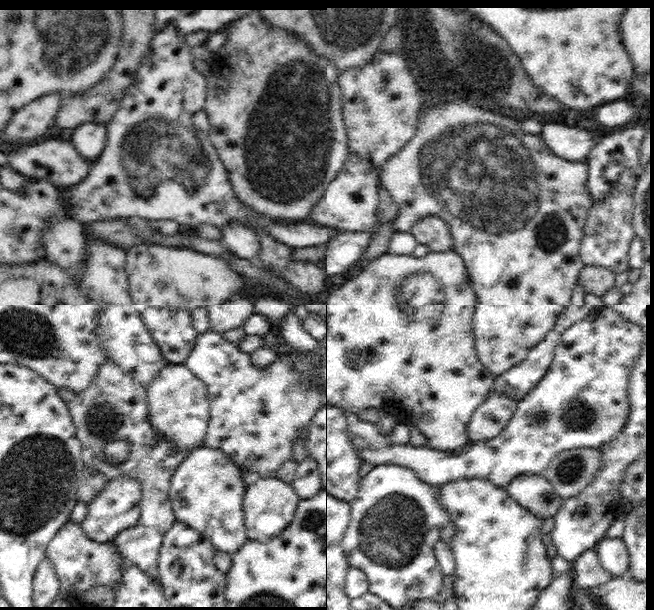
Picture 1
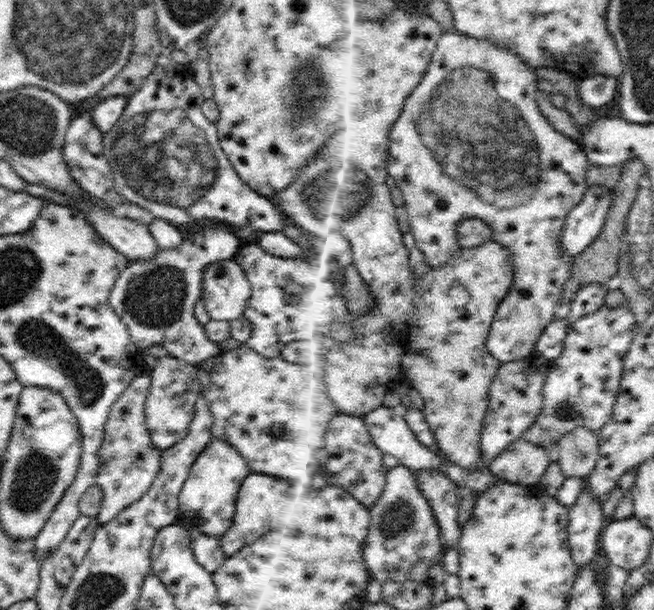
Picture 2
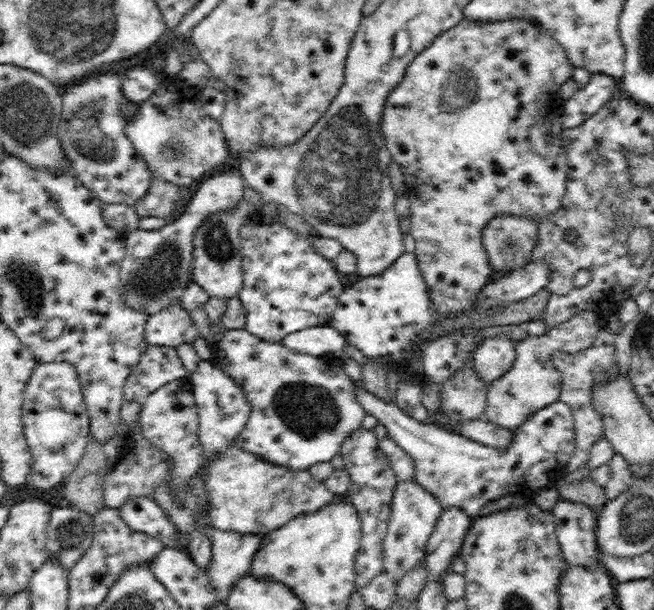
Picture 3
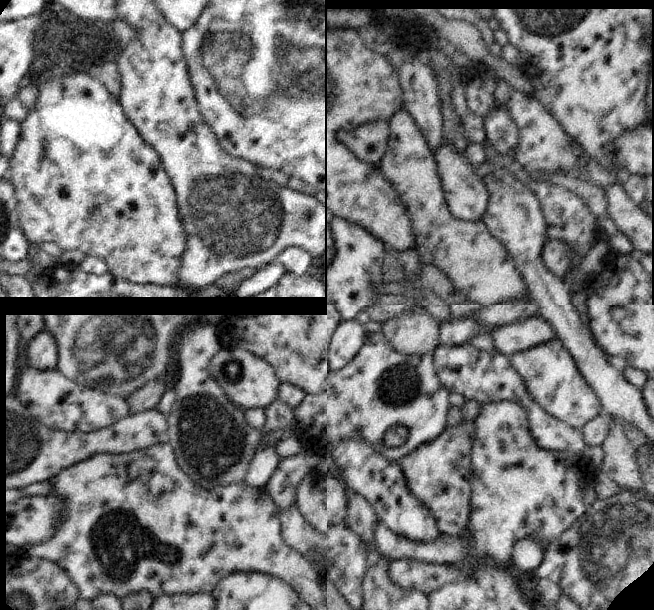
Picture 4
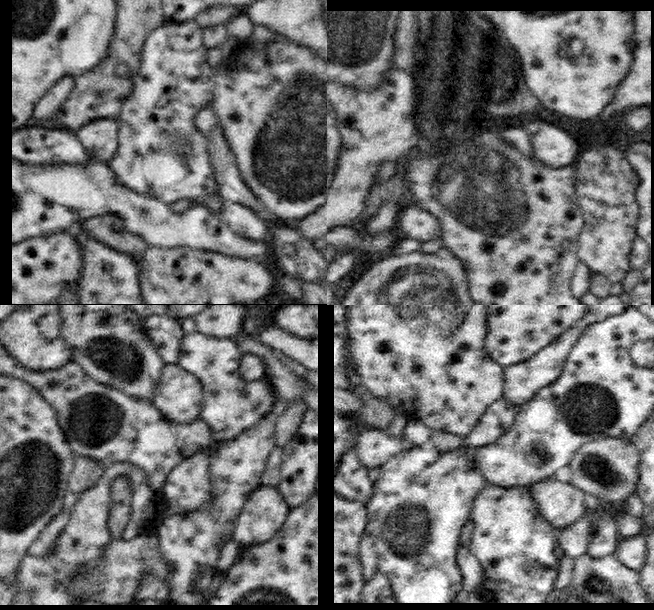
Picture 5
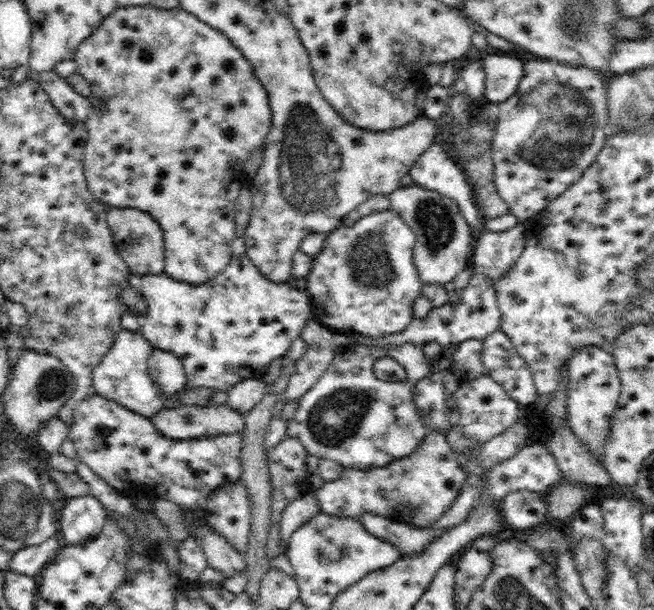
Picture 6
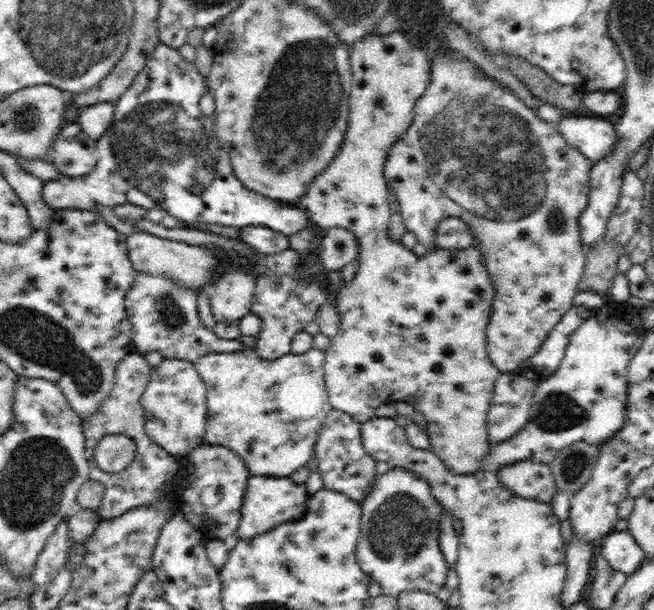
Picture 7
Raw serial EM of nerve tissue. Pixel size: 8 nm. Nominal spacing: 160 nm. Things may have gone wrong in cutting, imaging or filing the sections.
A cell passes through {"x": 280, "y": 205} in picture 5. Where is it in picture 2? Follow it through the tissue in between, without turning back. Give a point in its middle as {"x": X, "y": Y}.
{"x": 279, "y": 61}

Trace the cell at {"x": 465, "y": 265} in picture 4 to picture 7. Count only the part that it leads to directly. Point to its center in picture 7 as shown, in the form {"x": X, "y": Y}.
{"x": 414, "y": 329}

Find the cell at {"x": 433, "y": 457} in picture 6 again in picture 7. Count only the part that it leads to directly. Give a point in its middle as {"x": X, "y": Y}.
{"x": 269, "y": 502}

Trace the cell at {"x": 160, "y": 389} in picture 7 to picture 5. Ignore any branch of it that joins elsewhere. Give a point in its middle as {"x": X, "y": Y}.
{"x": 179, "y": 398}

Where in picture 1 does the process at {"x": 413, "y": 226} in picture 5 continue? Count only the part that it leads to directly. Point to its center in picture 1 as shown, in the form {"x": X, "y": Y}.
{"x": 432, "y": 231}

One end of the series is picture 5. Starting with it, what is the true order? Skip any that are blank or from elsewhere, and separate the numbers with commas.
5, 1, 7, 2, 4, 3, 6

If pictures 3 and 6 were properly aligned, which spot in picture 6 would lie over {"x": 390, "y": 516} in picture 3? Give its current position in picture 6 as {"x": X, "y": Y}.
{"x": 263, "y": 516}

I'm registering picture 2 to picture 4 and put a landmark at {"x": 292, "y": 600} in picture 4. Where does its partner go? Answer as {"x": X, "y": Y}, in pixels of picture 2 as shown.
{"x": 73, "y": 450}

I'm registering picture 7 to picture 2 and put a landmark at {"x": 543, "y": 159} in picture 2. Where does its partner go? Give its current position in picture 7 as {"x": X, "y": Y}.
{"x": 542, "y": 165}

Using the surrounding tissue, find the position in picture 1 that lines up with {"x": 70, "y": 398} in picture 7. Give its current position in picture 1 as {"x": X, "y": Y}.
{"x": 68, "y": 395}

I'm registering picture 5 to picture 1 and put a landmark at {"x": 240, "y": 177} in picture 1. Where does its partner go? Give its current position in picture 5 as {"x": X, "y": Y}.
{"x": 253, "y": 166}

